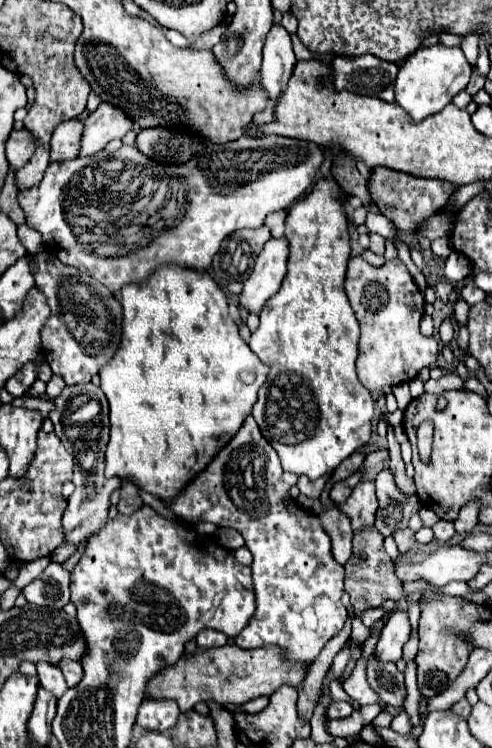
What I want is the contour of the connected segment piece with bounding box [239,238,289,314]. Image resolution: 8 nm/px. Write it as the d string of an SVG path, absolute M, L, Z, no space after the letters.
M271 238L263 252L255 258L253 272L247 282L243 282L243 292L239 294L239 306L247 312L259 314L263 304L275 296L285 272L287 272L289 246L285 238Z

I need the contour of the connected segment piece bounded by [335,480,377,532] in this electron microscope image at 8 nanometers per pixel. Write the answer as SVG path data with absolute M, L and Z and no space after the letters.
M361 480L345 504L335 504L349 520L353 532L371 528L375 522L375 510L377 510L377 496L375 496L375 484L369 480Z

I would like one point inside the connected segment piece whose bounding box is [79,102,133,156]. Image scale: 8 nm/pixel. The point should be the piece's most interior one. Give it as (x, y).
(107, 122)

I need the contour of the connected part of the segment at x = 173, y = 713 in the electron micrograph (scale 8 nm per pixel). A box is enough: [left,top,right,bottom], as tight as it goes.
[137,700,179,732]

